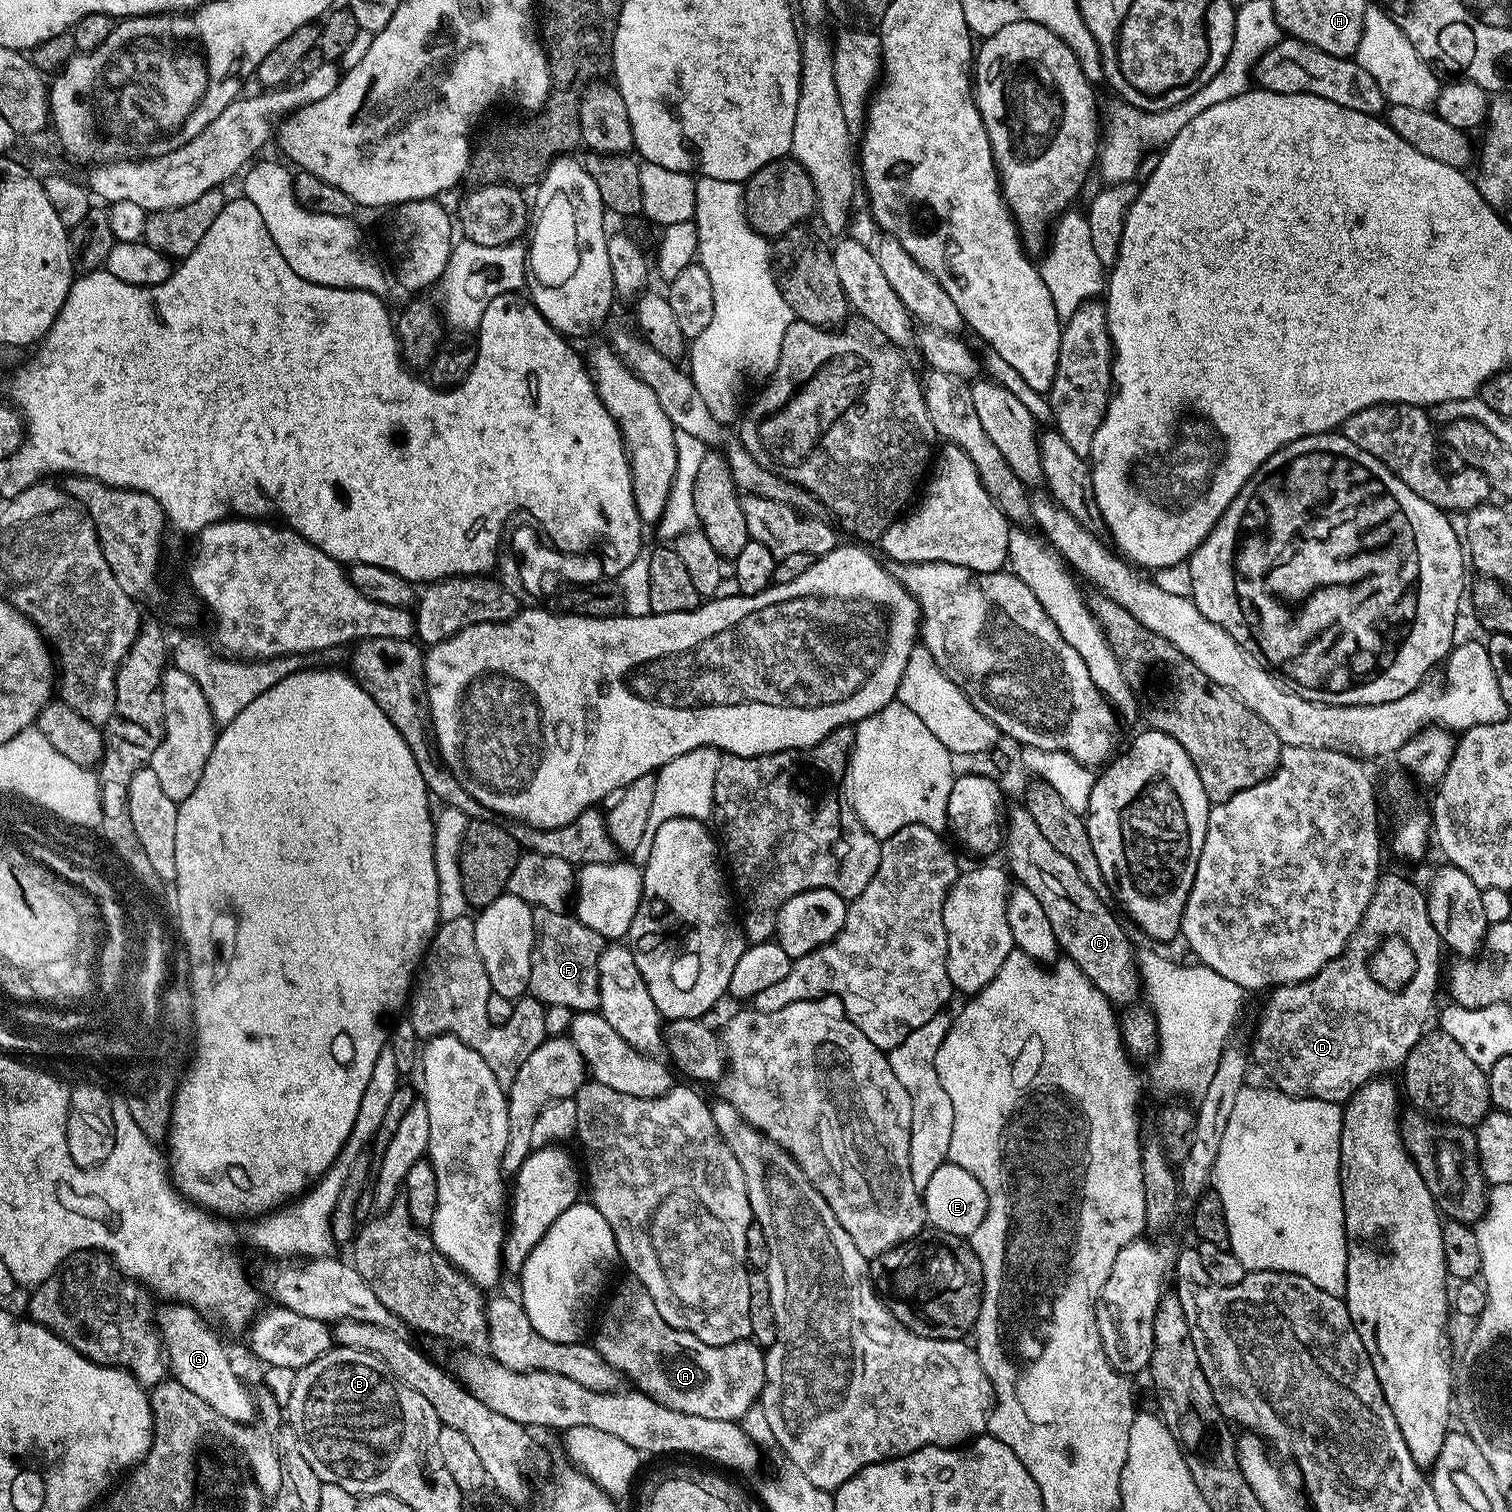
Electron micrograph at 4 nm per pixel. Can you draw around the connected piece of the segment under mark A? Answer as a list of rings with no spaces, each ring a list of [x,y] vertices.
[[[635,1278],[617,1290],[600,1320],[600,1329],[594,1339],[596,1352],[621,1377],[633,1380],[635,1387],[647,1396],[656,1400],[670,1410],[681,1411],[682,1414],[696,1414],[708,1419],[726,1419],[743,1421],[744,1415],[760,1399],[760,1391],[764,1385],[764,1352],[759,1344],[751,1339],[739,1340],[726,1346],[710,1346],[694,1334],[686,1330],[678,1330],[658,1314],[658,1306],[650,1298],[650,1294]]]

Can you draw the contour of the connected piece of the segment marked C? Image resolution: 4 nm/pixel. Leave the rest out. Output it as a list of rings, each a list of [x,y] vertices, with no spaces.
[[[1017,806],[1007,809],[1002,852],[1008,855],[1007,871],[1015,879],[1016,876],[1020,879],[1017,880],[1019,887],[1030,890],[1030,894],[1038,898],[1042,910],[1046,910],[1054,938],[1060,944],[1060,952],[1074,961],[1078,970],[1082,970],[1092,985],[1102,990],[1107,1000],[1120,1005],[1130,1003],[1136,995],[1139,997],[1142,977],[1136,962],[1136,952],[1123,926],[1104,905],[1105,897],[1094,894],[1094,890],[1086,886],[1086,878],[1078,874],[1074,862],[1050,846],[1050,841],[1043,836],[1042,830],[1038,830],[1034,818],[1030,818],[1027,808]]]

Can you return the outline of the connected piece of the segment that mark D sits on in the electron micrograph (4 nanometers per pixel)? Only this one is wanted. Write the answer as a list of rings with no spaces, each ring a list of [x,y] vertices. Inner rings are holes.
[[[1381,875],[1380,881],[1376,884],[1374,890],[1374,898],[1370,898],[1370,906],[1366,906],[1366,914],[1362,918],[1360,928],[1353,934],[1348,943],[1348,947],[1344,949],[1343,954],[1338,958],[1334,958],[1326,966],[1322,966],[1322,970],[1318,970],[1318,974],[1314,974],[1308,980],[1304,980],[1301,984],[1285,984],[1283,988],[1277,988],[1271,993],[1272,996],[1268,1000],[1268,1005],[1264,1008],[1264,1013],[1260,1016],[1260,1025],[1256,1028],[1256,1037],[1252,1040],[1252,1048],[1250,1047],[1250,1056],[1256,1064],[1269,1076],[1271,1087],[1277,1092],[1285,1092],[1287,1096],[1297,1096],[1298,1098],[1314,1098],[1322,1102],[1334,1102],[1343,1105],[1353,1096],[1363,1084],[1368,1081],[1377,1079],[1381,1074],[1388,1074],[1391,1068],[1399,1069],[1403,1065],[1404,1060],[1410,1054],[1410,1050],[1425,1035],[1426,1029],[1429,1027],[1428,1019],[1433,1019],[1432,1007],[1436,1004],[1436,987],[1442,984],[1442,970],[1440,974],[1440,952],[1442,953],[1442,945],[1440,943],[1440,935],[1438,930],[1434,930],[1434,926],[1430,922],[1430,914],[1428,913],[1428,897],[1416,884],[1411,884],[1404,876],[1388,876]],[[1389,936],[1400,936],[1401,939],[1408,943],[1410,954],[1414,954],[1414,962],[1416,969],[1412,971],[1412,977],[1404,983],[1403,988],[1393,990],[1382,986],[1372,977],[1372,972],[1368,968],[1368,961],[1373,952],[1380,946],[1381,940]]]

